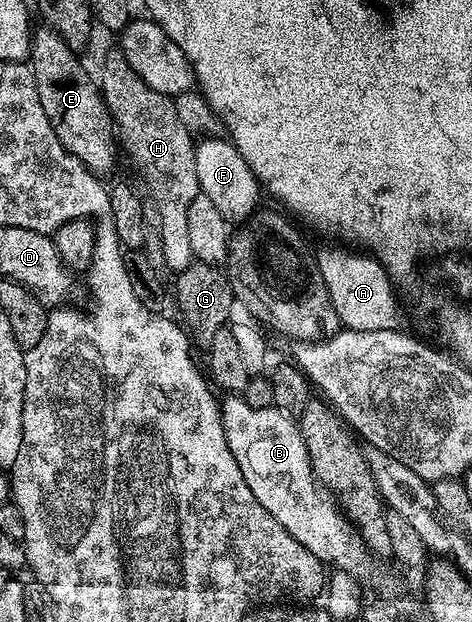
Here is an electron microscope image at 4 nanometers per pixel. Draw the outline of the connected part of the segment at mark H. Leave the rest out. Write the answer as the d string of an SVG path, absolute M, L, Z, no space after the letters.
M114 51L103 61L103 70L97 73L97 84L103 94L103 102L107 105L107 111L113 118L114 128L117 130L118 140L127 147L127 153L131 156L131 161L133 164L139 168L139 173L143 176L143 181L147 184L147 193L151 196L151 201L155 204L155 213L159 216L159 226L157 226L157 232L159 238L161 239L161 251L163 252L163 265L166 268L172 269L172 274L178 275L182 269L187 269L195 261L195 256L193 255L193 246L189 243L189 203L193 203L193 199L199 194L199 180L197 179L197 163L195 162L195 147L196 142L193 138L193 133L190 129L187 129L185 123L181 123L181 119L178 118L177 109L174 106L172 98L161 95L161 91L153 91L153 87L149 87L149 83L145 83L141 78L139 78L139 70L136 66L131 65L125 59L125 55L122 51Z

